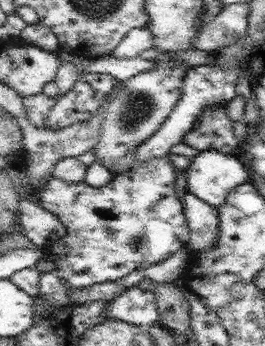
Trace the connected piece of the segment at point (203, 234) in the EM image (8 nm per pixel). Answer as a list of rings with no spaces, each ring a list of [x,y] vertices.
[[[188,190],[182,200],[182,206],[190,230],[186,248],[194,252],[212,250],[220,230],[217,207],[199,200]]]

